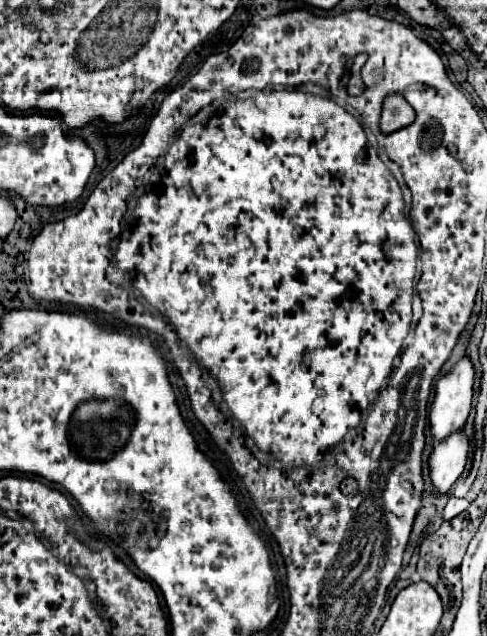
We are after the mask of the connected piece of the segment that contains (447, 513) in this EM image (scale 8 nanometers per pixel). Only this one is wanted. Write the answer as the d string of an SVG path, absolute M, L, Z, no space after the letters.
M449 497L445 509L443 509L443 521L449 521L453 517L457 517L461 511L465 511L469 507L467 499L457 499L457 497Z

